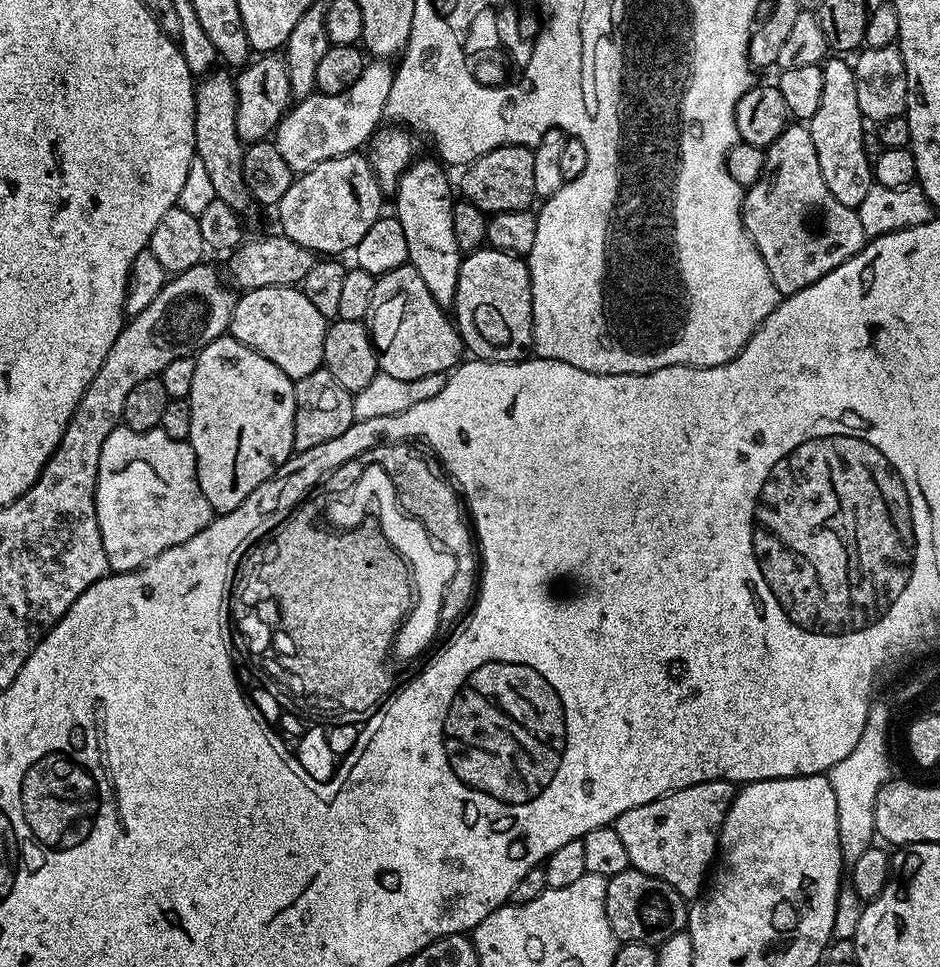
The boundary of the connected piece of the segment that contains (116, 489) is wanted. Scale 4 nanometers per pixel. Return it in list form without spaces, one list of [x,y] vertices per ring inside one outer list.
[[[123,426],[102,442],[96,513],[106,562],[113,573],[135,572],[170,546],[194,538],[214,519],[210,502],[198,486],[194,450],[187,440],[170,438],[160,428],[139,432]]]

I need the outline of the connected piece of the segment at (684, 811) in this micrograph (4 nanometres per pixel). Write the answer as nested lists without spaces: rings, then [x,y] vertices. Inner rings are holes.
[[[707,780],[689,788],[679,788],[678,791],[661,796],[658,800],[651,800],[642,806],[626,810],[626,814],[614,821],[614,827],[618,838],[622,838],[622,843],[626,845],[629,865],[651,876],[662,878],[667,884],[674,886],[674,890],[678,890],[678,894],[682,894],[685,900],[691,902],[697,899],[706,884],[704,871],[708,867],[709,871],[717,859],[720,827],[736,793],[733,781]]]

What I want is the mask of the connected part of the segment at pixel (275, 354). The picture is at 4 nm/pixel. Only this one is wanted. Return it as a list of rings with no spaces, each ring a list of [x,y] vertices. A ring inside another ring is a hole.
[[[296,286],[286,288],[249,288],[237,299],[228,332],[238,342],[250,346],[262,358],[274,362],[282,374],[294,382],[314,374],[324,362],[322,346],[326,342],[329,321]]]

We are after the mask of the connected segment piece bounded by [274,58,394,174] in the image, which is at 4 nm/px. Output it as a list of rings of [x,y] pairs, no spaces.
[[[376,58],[365,63],[362,78],[358,78],[350,90],[342,94],[313,94],[293,103],[274,133],[274,143],[278,146],[278,154],[286,158],[286,166],[299,174],[318,166],[318,162],[363,149],[384,120],[393,75],[393,65]]]

